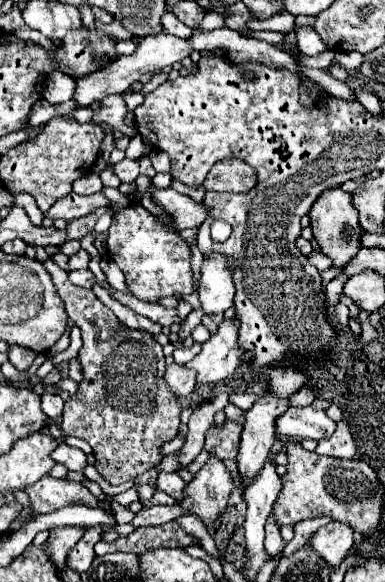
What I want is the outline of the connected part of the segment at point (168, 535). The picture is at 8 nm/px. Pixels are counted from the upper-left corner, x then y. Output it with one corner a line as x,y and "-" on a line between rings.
176,521
164,523
158,527
138,527
130,535
120,535
112,547
114,551
124,551
124,553
148,553
160,547
188,547
194,545
196,539
190,537

